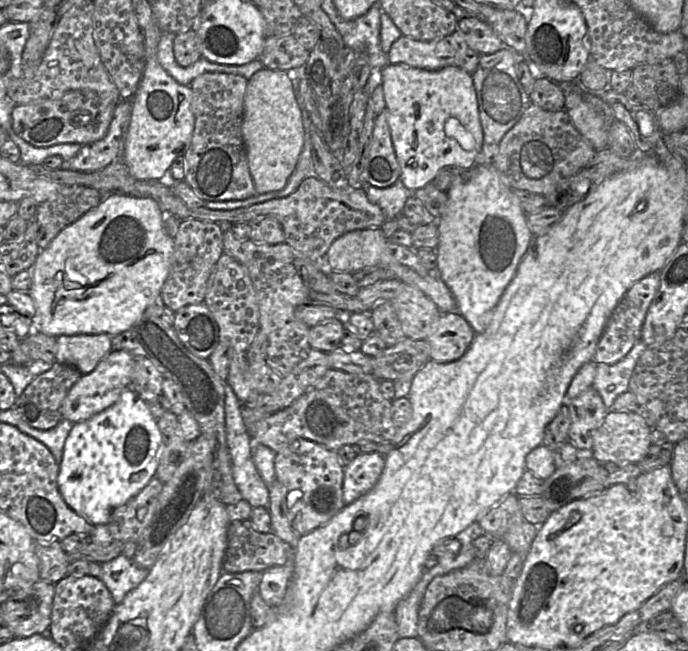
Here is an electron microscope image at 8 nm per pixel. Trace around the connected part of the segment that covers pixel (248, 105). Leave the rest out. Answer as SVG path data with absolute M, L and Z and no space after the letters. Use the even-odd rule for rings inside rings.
M263 68L247 79L242 137L257 194L281 190L293 173L304 144L301 109L287 71Z

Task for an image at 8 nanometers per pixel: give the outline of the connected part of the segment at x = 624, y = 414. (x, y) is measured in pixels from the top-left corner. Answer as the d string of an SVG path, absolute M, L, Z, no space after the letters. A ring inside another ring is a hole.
M609 410L603 424L595 431L592 457L609 471L629 464L638 464L651 446L651 428L632 411Z

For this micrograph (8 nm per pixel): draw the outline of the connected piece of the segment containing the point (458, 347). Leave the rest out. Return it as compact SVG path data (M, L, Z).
M458 311L441 314L436 330L426 339L430 346L430 359L439 363L459 360L469 349L475 335Z

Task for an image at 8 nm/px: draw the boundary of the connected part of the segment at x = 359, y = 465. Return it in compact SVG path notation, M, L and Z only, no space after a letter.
M378 451L357 454L350 464L344 467L343 500L345 505L351 504L369 492L378 482L385 467L385 457Z

